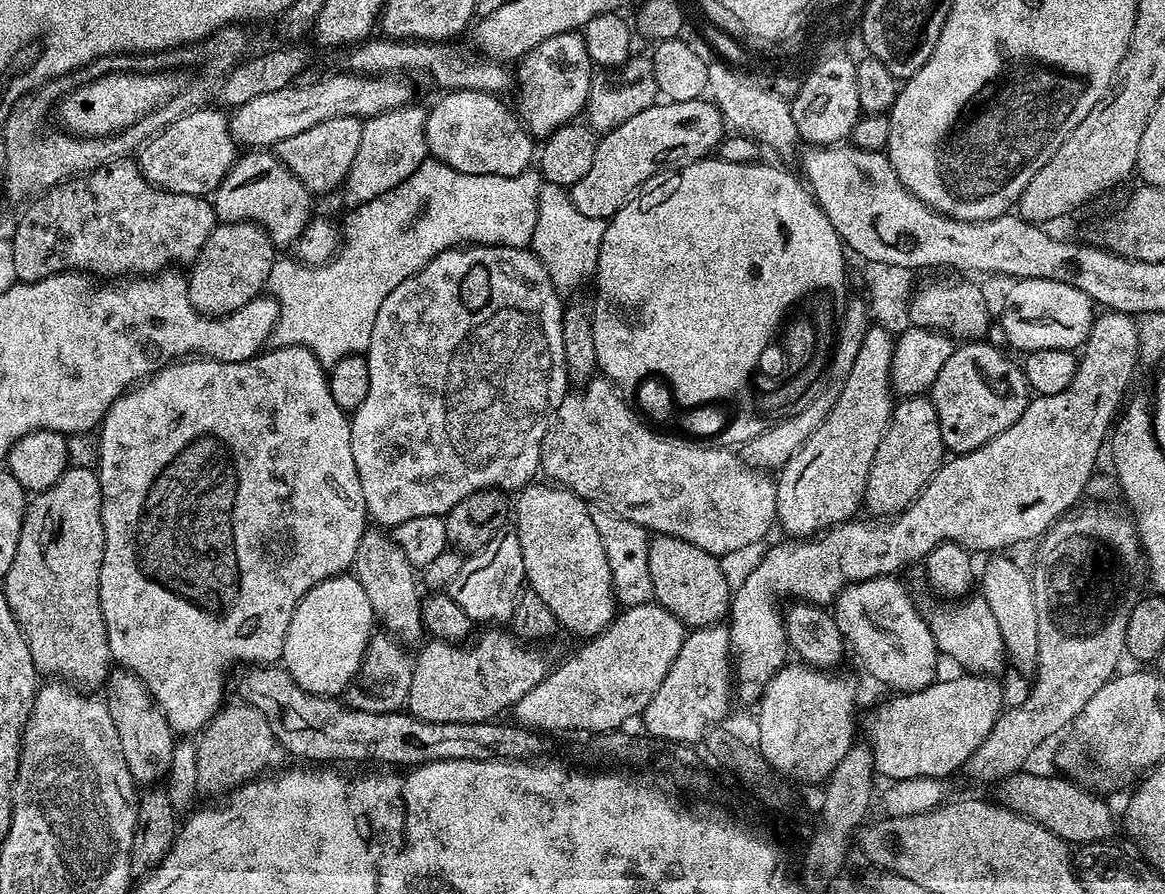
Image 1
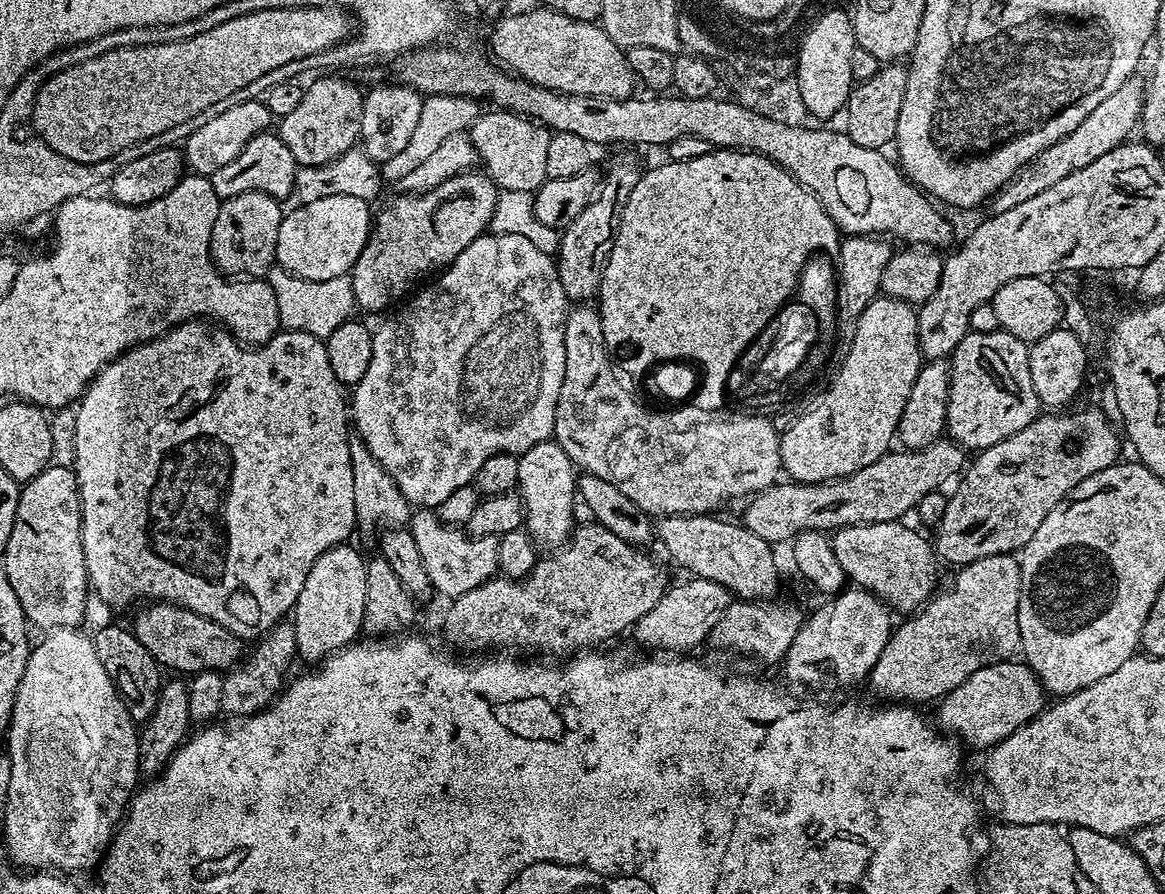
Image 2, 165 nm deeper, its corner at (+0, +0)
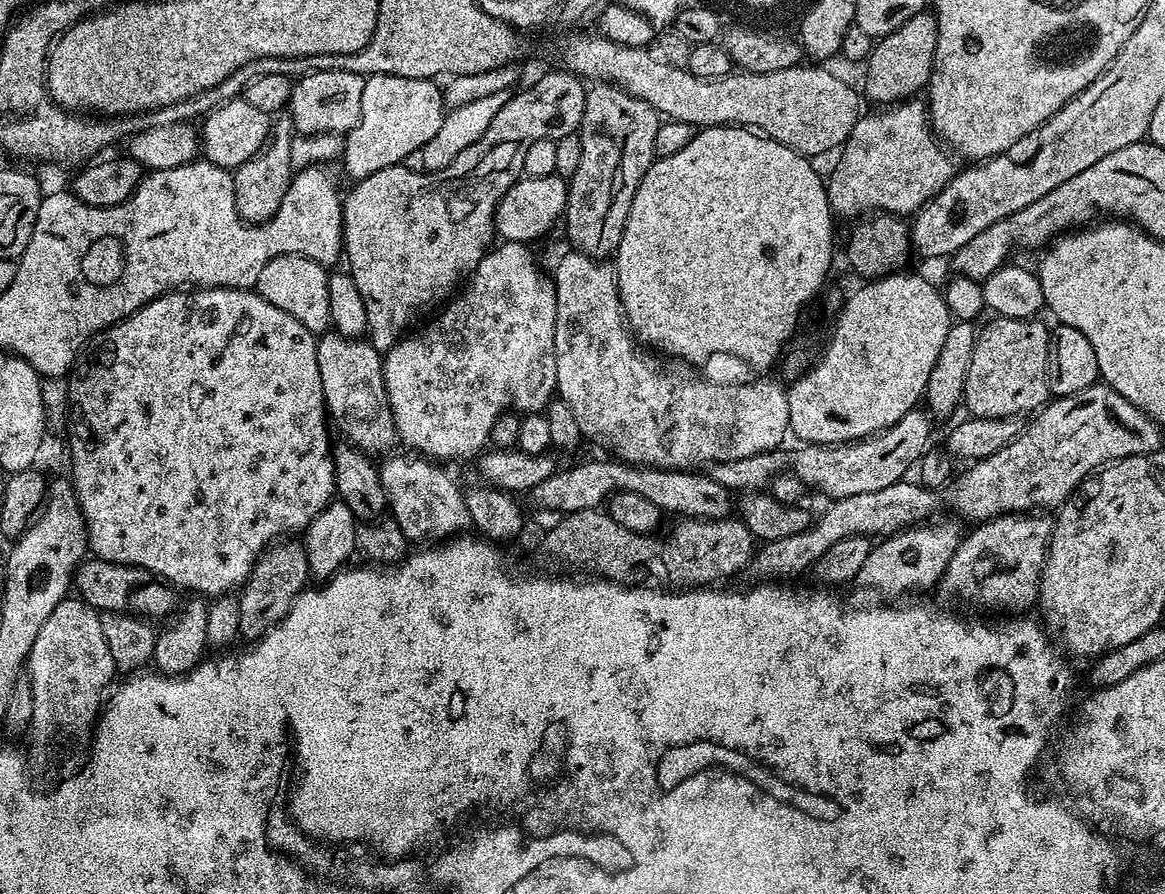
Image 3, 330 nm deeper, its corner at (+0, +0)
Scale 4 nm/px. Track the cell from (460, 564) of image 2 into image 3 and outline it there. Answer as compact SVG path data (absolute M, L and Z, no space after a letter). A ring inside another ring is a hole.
M419 454L396 455L389 455L379 469L382 490L386 490L388 499L388 512L391 519L398 522L402 534L406 534L410 542L424 539L443 542L461 535L470 524L462 488L440 469L443 467L439 463Z

